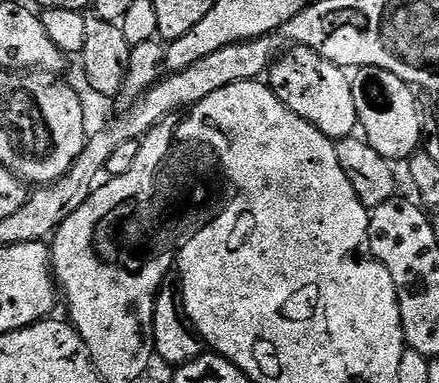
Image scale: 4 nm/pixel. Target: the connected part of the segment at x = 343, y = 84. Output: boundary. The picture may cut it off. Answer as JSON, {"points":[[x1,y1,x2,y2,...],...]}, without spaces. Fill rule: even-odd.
{"points":[[290,47,285,50,286,54,279,56,268,70,268,84,270,90,300,119,312,123,323,133,325,137,331,139,341,139,343,137,355,136,359,128,358,116,356,115,356,99,352,99,352,87,350,86,351,74,342,66,316,55,316,51,303,49,301,47]]}

